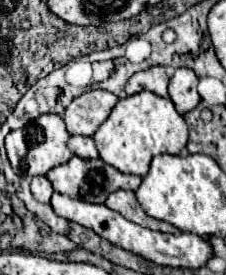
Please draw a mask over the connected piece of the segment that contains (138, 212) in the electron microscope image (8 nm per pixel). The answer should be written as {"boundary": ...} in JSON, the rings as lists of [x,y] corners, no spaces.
{"boundary":[[[115,191],[107,197],[105,205],[117,213],[121,213],[125,219],[141,225],[141,227],[149,227],[153,231],[163,231],[163,233],[179,233],[177,227],[173,227],[171,223],[165,223],[165,221],[159,221],[159,219],[153,219],[149,217],[139,201],[135,199],[135,193],[133,191]]]}

